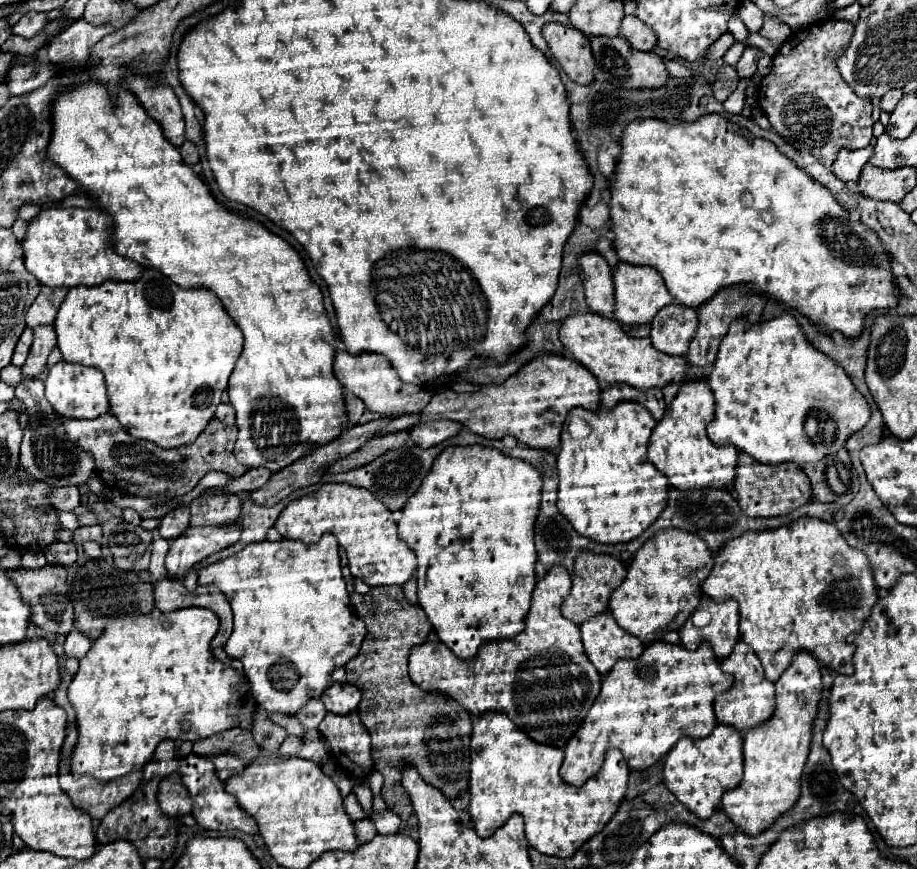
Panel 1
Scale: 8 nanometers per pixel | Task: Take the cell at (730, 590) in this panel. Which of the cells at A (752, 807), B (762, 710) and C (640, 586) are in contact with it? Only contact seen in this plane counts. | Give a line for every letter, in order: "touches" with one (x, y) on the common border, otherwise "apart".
A: touches (793, 659)
B: touches (758, 659)
C: touches (708, 574)

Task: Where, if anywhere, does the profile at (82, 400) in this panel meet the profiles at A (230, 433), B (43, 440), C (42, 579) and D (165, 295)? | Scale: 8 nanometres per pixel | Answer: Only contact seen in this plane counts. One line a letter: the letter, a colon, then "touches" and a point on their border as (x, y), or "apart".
A: touches (86, 418)
B: touches (48, 400)
C: apart
D: touches (102, 375)

